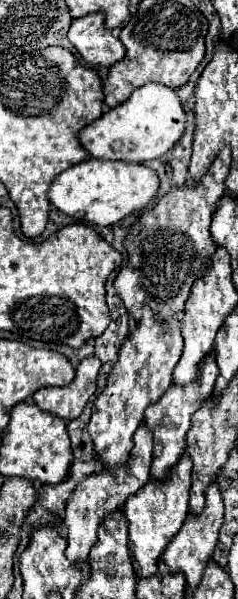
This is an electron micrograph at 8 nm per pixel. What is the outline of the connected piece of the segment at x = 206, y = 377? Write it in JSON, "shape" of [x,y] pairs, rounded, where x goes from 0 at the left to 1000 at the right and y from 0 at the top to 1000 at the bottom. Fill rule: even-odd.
{"shape":[[[887,588],[878,598],[861,598],[861,608],[845,608],[845,624],[828,634],[794,638],[794,644],[744,644],[727,638],[727,644],[710,644],[710,651],[676,661],[676,671],[651,671],[643,678],[626,678],[626,684],[609,684],[609,708],[643,718],[643,775],[634,775],[643,798],[685,801],[710,791],[718,778],[735,778],[735,771],[761,765],[761,755],[777,751],[777,728],[803,715],[803,694],[853,678],[853,671],[895,654],[912,628],[920,618],[912,608],[895,604]]]}

